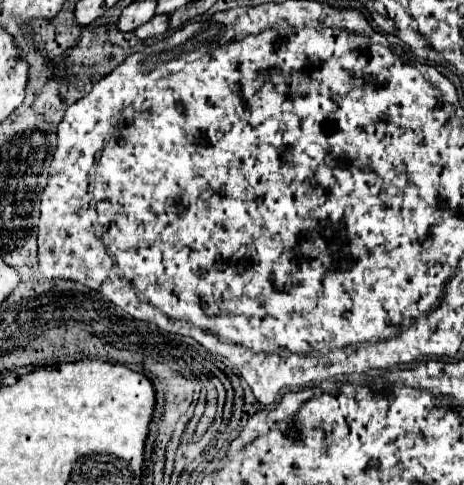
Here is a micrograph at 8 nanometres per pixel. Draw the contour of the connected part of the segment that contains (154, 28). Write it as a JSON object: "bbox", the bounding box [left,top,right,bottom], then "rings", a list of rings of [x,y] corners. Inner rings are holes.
{"bbox":[135,17,169,39],"rings":[[[153,17],[149,23],[145,23],[143,27],[139,27],[137,31],[135,31],[135,35],[137,35],[137,39],[151,39],[151,37],[159,37],[159,35],[163,35],[165,31],[167,31],[167,21],[169,21],[169,17]]]}

